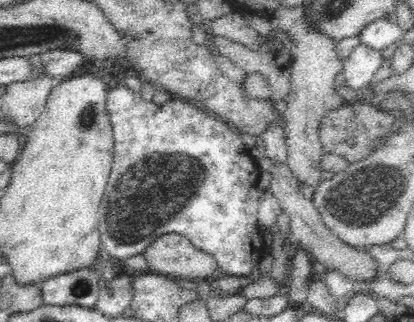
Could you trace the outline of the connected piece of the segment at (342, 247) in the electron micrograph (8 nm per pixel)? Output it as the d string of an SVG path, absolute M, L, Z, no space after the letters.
M284 162L276 166L270 191L279 200L282 210L289 216L290 234L284 244L299 243L306 248L314 259L325 266L325 270L336 269L352 281L371 281L376 276L376 261L365 251L348 246L334 234L322 220L312 200L306 199L300 191L300 182Z

